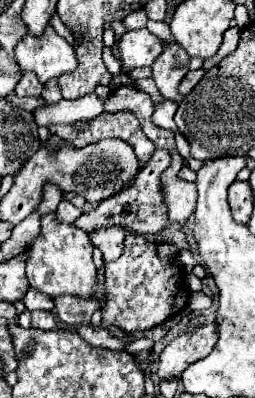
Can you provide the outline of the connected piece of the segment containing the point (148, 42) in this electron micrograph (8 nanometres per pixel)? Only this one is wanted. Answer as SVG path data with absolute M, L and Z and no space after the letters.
M148 29L128 31L120 43L120 57L122 57L122 71L130 71L134 67L152 67L156 57L164 51L164 43L152 35Z

